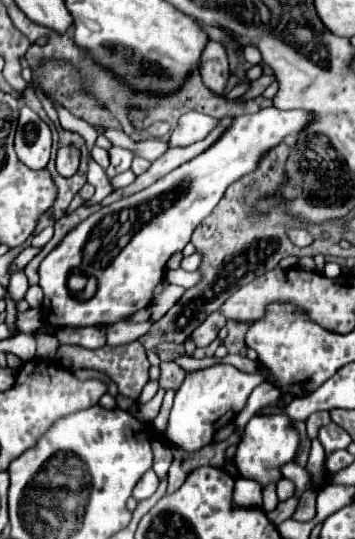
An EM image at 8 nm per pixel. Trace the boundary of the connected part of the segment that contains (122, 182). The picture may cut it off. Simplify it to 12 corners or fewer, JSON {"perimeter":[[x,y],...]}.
{"perimeter":[[132,171],[116,175],[110,179],[112,189],[128,187],[136,175]]}

